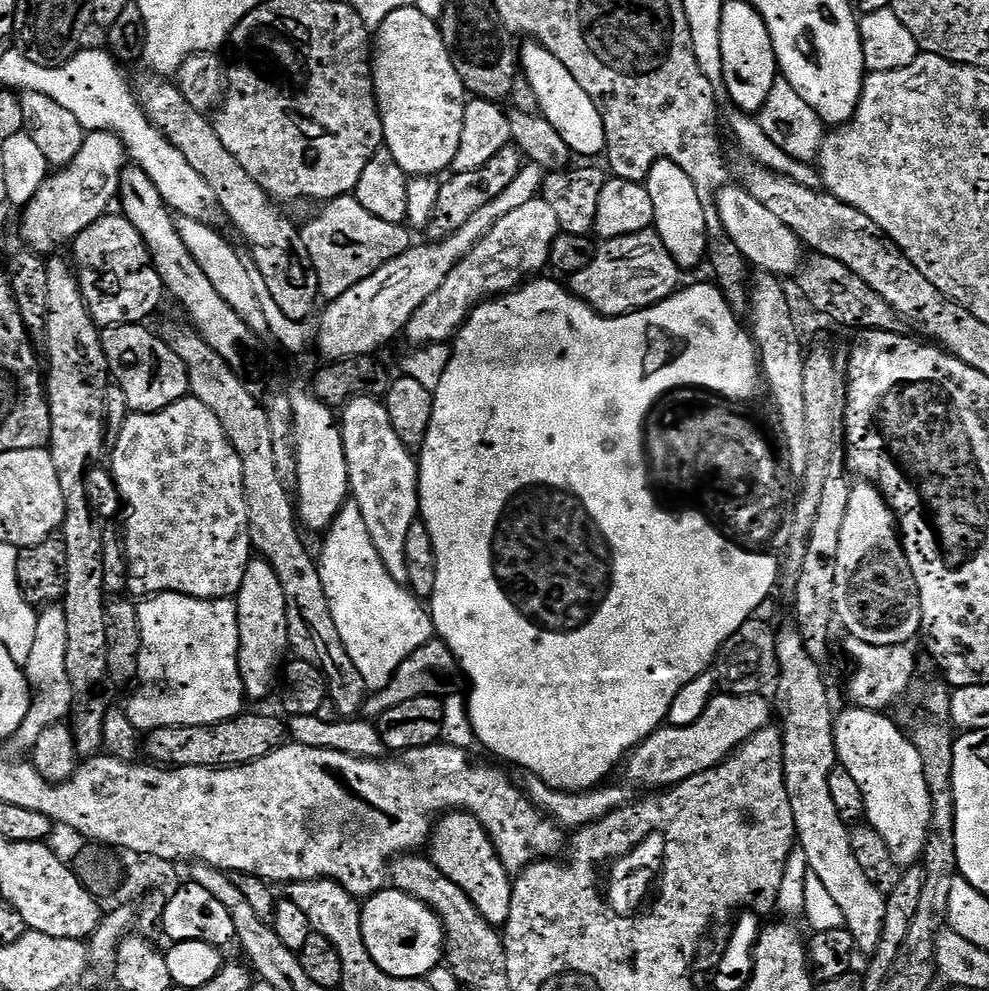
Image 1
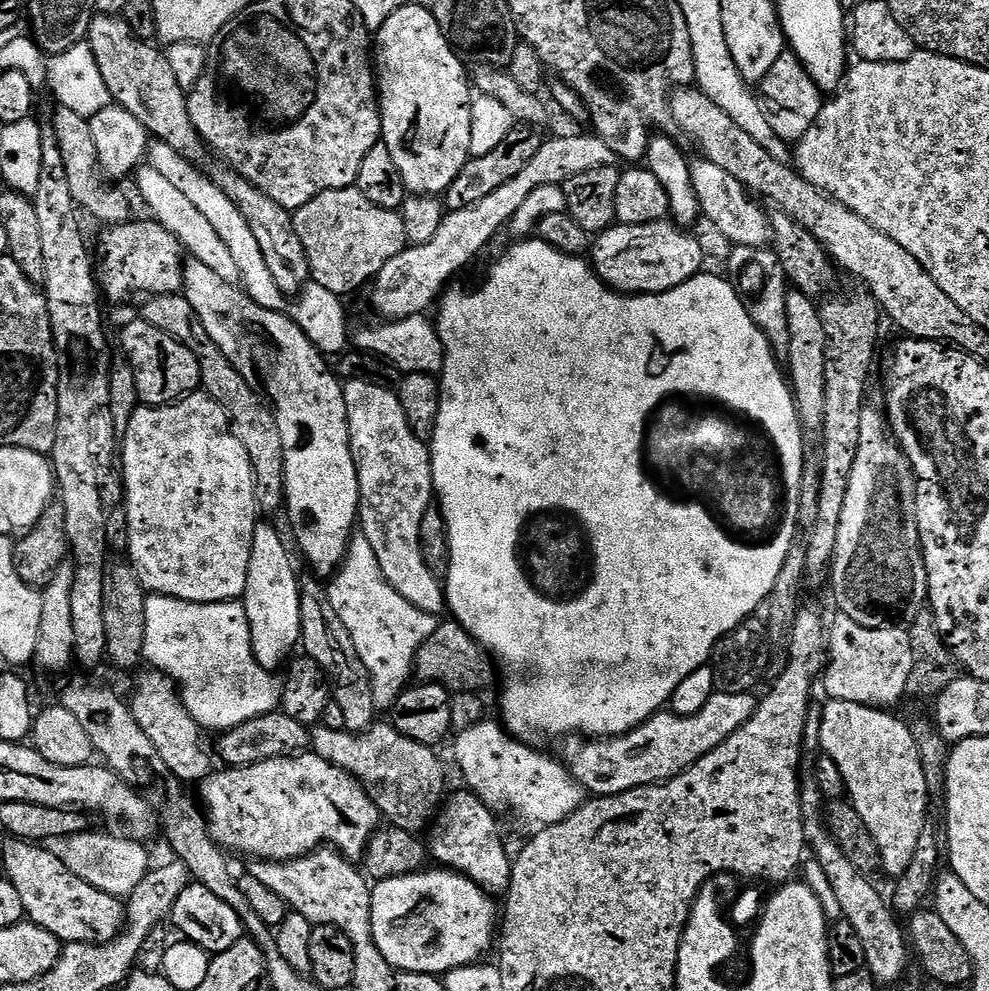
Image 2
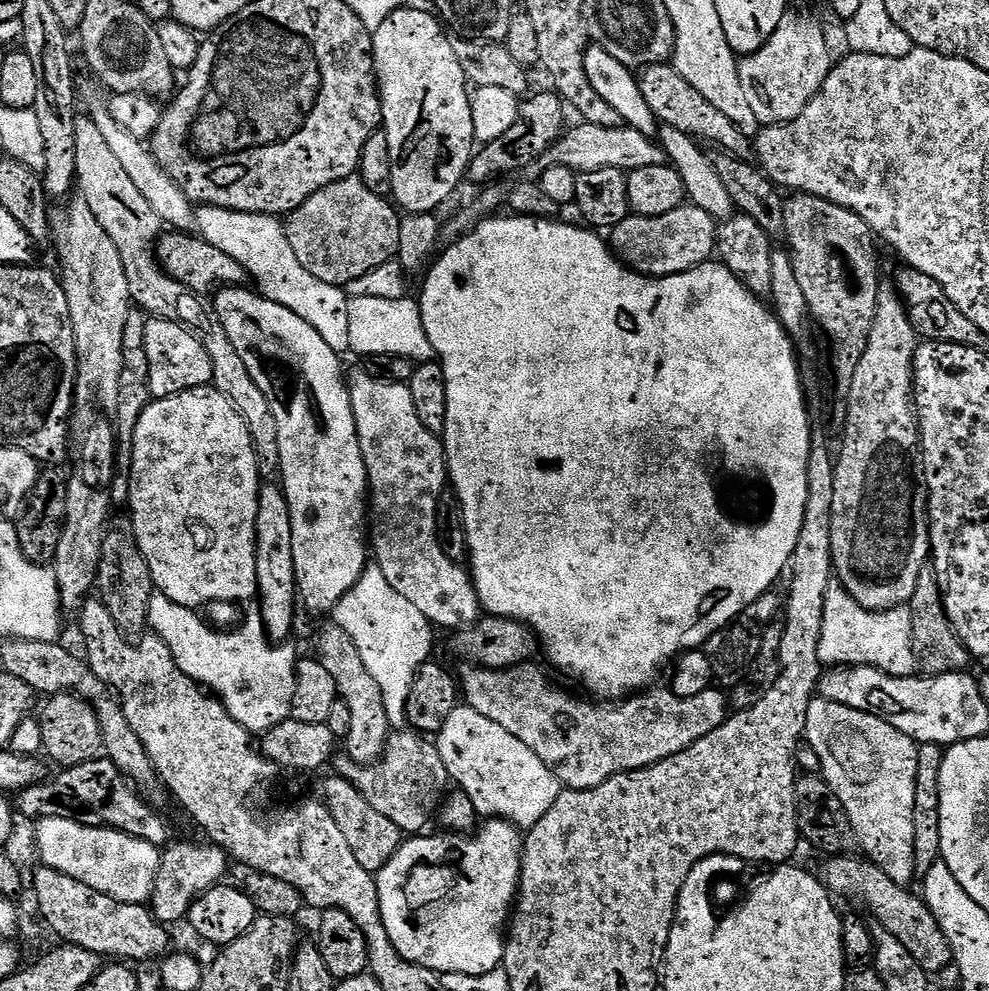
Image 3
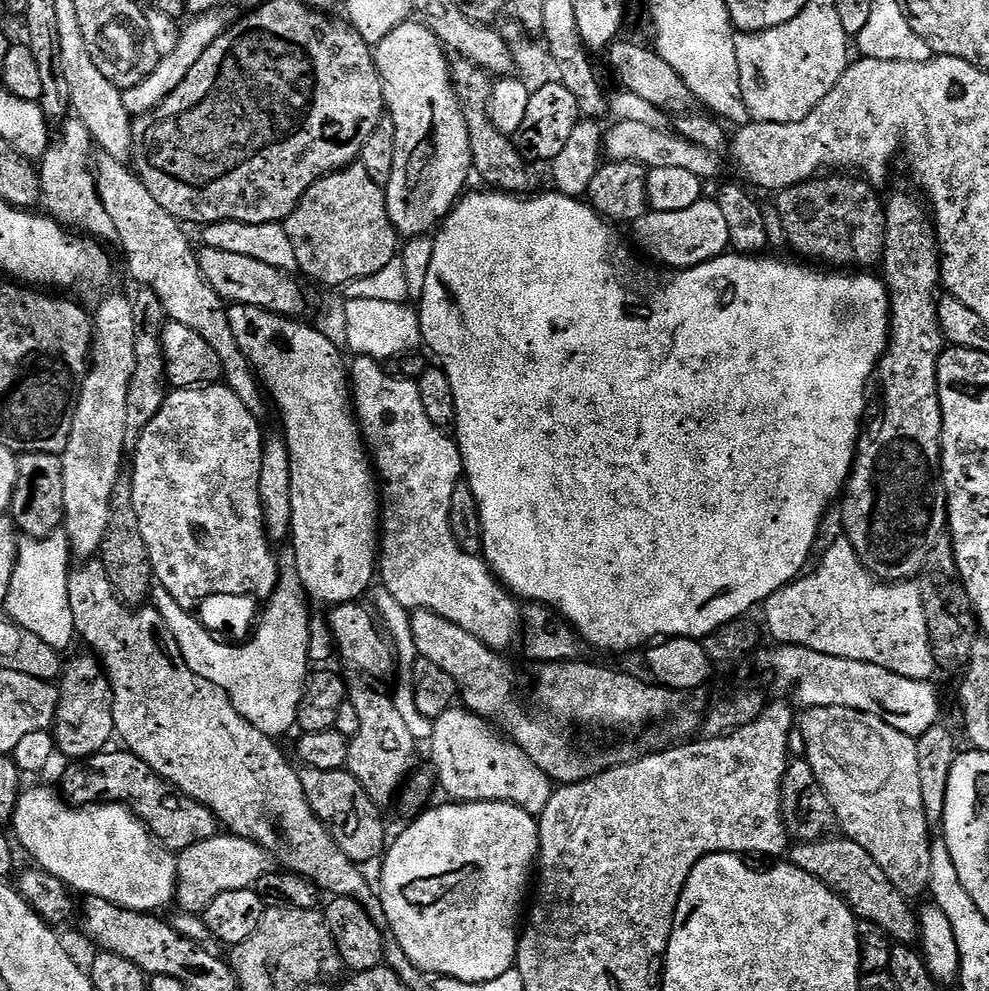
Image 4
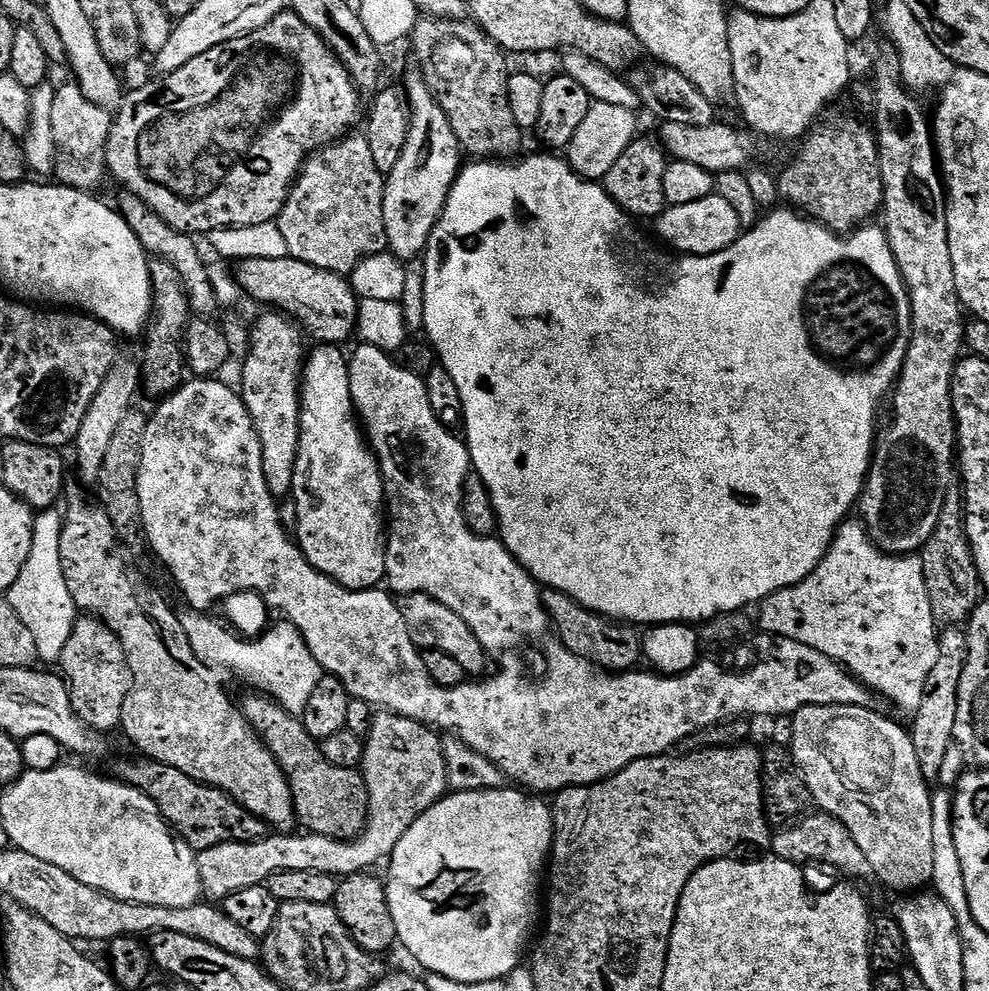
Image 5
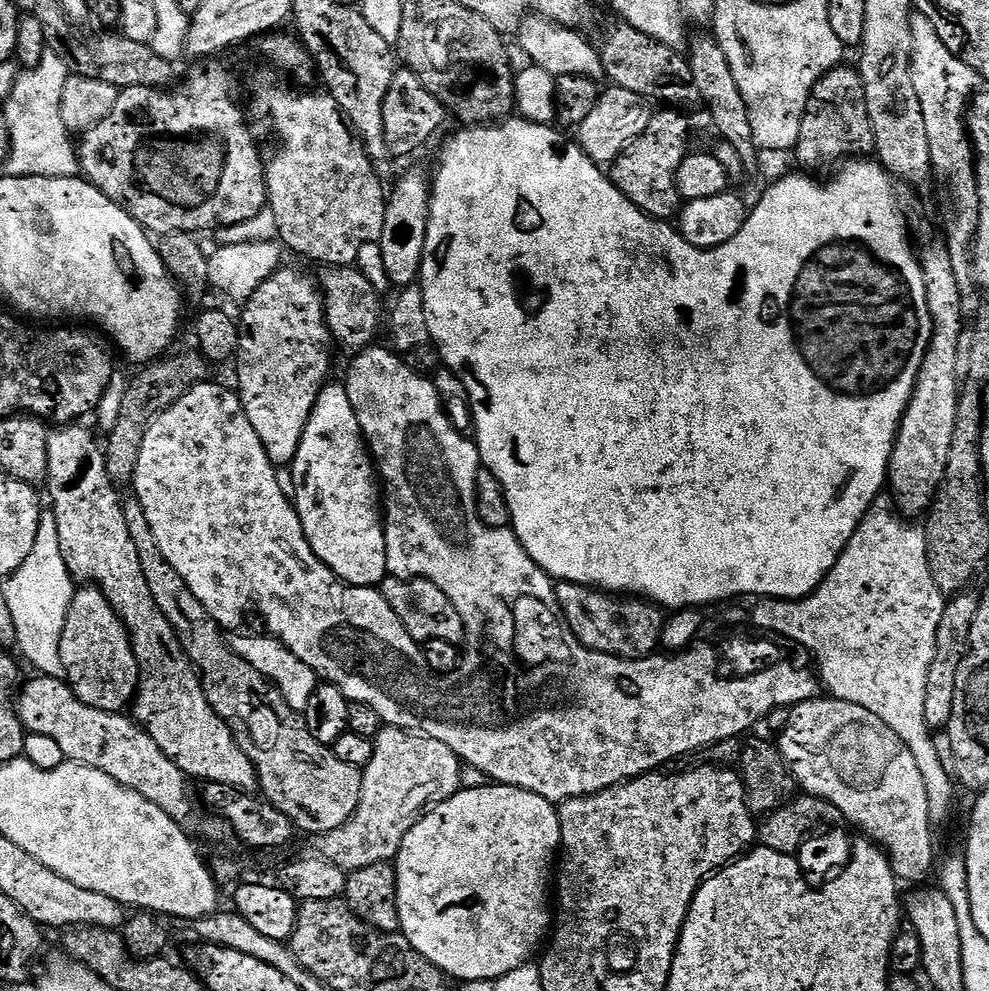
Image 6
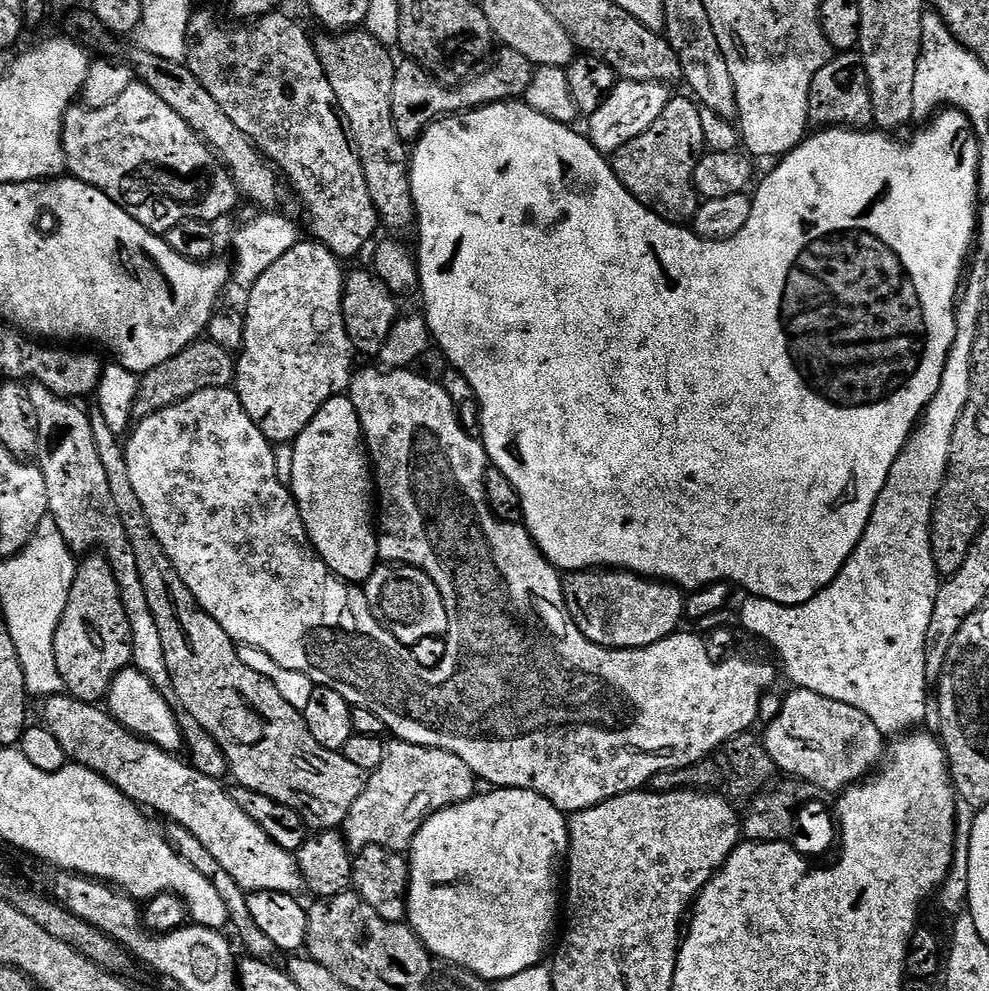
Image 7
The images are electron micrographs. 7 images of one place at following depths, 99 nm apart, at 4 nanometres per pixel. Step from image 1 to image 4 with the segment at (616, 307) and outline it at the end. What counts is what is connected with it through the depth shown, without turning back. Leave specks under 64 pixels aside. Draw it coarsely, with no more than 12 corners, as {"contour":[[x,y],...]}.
{"contour":[[722,206],[649,210],[630,231],[635,247],[668,270],[725,255]]}

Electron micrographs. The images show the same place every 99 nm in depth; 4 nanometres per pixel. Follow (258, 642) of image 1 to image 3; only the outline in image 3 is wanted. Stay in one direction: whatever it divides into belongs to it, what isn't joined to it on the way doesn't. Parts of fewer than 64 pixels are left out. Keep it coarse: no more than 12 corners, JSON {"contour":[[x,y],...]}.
{"contour":[[283,487],[258,494],[258,603],[273,642],[296,620],[294,526]]}

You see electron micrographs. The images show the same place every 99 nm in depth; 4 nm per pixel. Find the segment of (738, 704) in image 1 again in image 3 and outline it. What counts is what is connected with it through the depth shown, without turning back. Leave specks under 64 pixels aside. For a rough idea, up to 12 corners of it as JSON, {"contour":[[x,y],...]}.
{"contour":[[464,666],[465,705],[565,789],[649,768],[730,715],[716,686],[619,702],[549,669]]}

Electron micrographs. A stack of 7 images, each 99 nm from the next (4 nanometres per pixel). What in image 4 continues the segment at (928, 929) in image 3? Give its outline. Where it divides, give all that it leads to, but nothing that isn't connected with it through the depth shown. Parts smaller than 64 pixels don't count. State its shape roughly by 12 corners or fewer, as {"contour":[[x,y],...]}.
{"contour":[[840,834],[790,863],[897,945],[919,941],[917,909],[882,866]]}

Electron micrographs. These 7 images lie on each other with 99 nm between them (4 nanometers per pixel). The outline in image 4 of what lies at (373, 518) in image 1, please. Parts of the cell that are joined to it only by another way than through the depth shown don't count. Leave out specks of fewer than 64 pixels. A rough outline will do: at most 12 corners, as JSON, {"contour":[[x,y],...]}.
{"contour":[[350,364],[378,576],[502,652],[517,597],[450,530],[464,459],[415,380]]}

